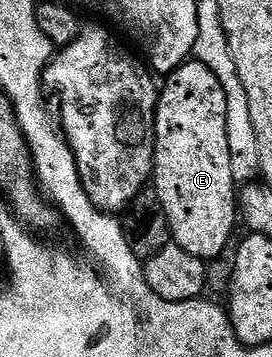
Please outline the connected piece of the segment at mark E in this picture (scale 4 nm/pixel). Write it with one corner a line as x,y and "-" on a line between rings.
196,59
180,65
166,81
169,82
160,86
157,114
153,116
151,189
165,213
172,244
209,263
228,247
229,236
239,225
239,189
231,175
231,151
227,147
227,97
215,73

